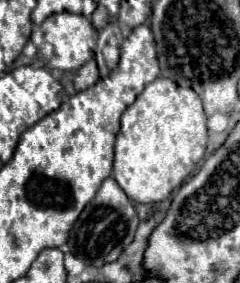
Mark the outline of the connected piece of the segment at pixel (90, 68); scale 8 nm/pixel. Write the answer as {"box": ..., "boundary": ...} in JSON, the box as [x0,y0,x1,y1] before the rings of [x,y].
{"box":[74,59,99,91],"boundary":[[[90,59],[88,63],[84,63],[84,65],[76,71],[74,87],[76,87],[76,91],[84,91],[84,89],[88,89],[90,85],[94,85],[99,77],[97,63],[94,59]]]}

